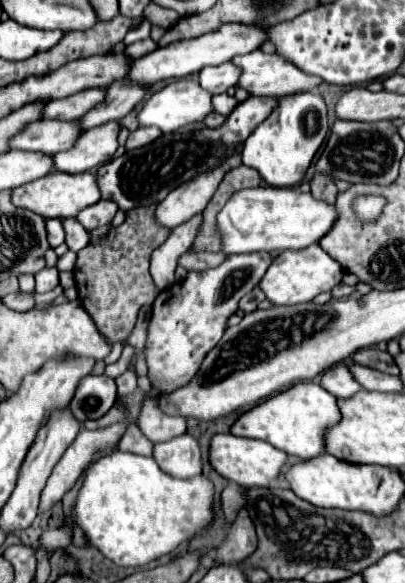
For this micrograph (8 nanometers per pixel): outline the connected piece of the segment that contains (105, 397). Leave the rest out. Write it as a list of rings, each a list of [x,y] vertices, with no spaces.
[[[85,376],[71,400],[71,412],[79,422],[97,420],[115,404],[117,386],[107,376]]]

